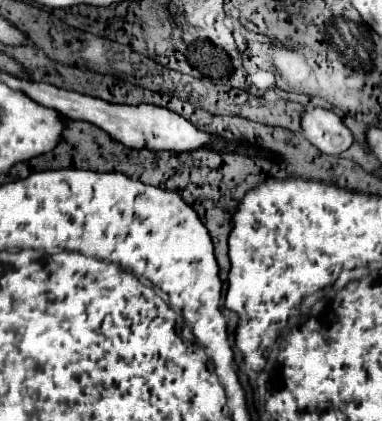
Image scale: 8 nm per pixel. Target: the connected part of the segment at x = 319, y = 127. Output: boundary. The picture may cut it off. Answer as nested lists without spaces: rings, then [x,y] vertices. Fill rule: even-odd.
[[[307,108],[301,120],[301,126],[303,126],[303,136],[313,146],[317,146],[323,154],[337,156],[353,144],[351,130],[331,110]]]

